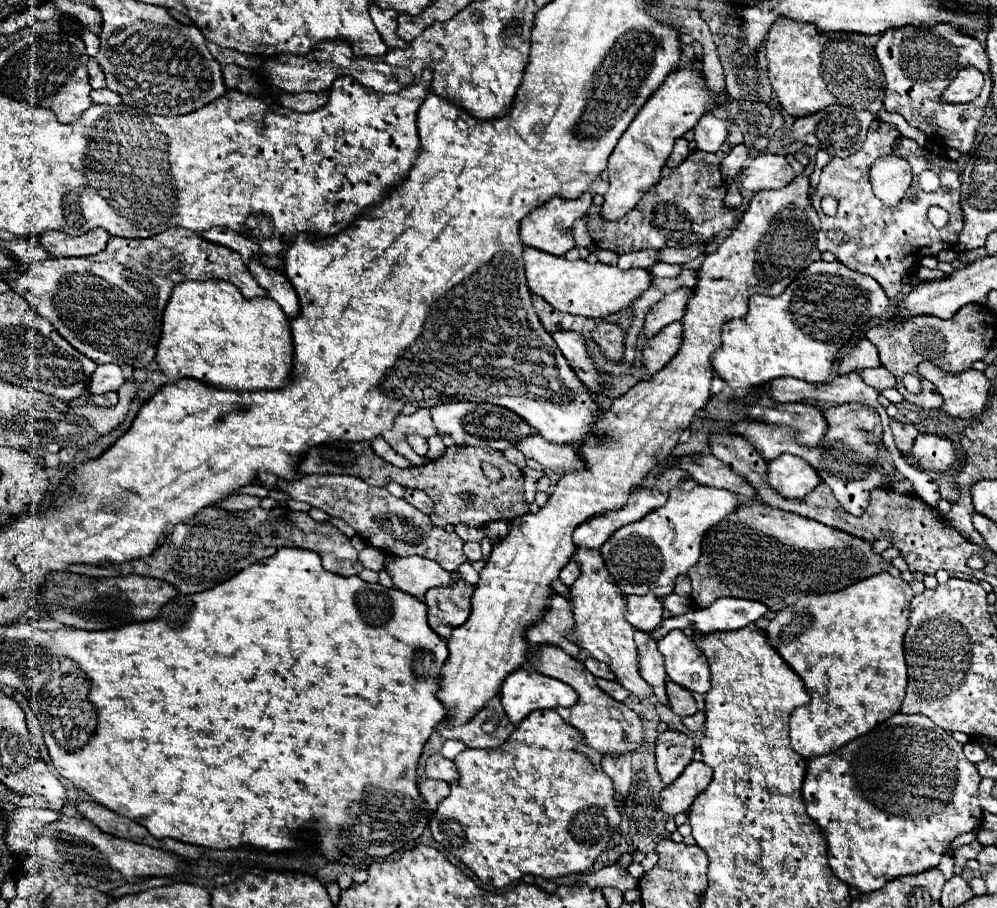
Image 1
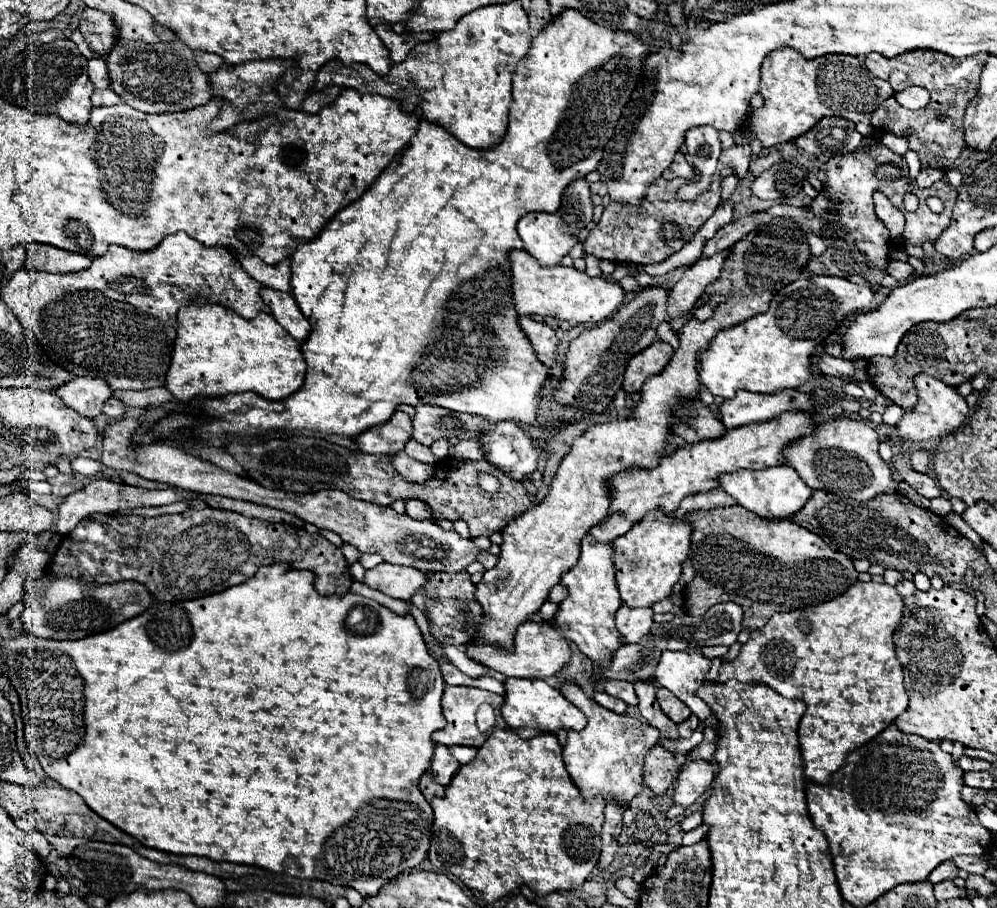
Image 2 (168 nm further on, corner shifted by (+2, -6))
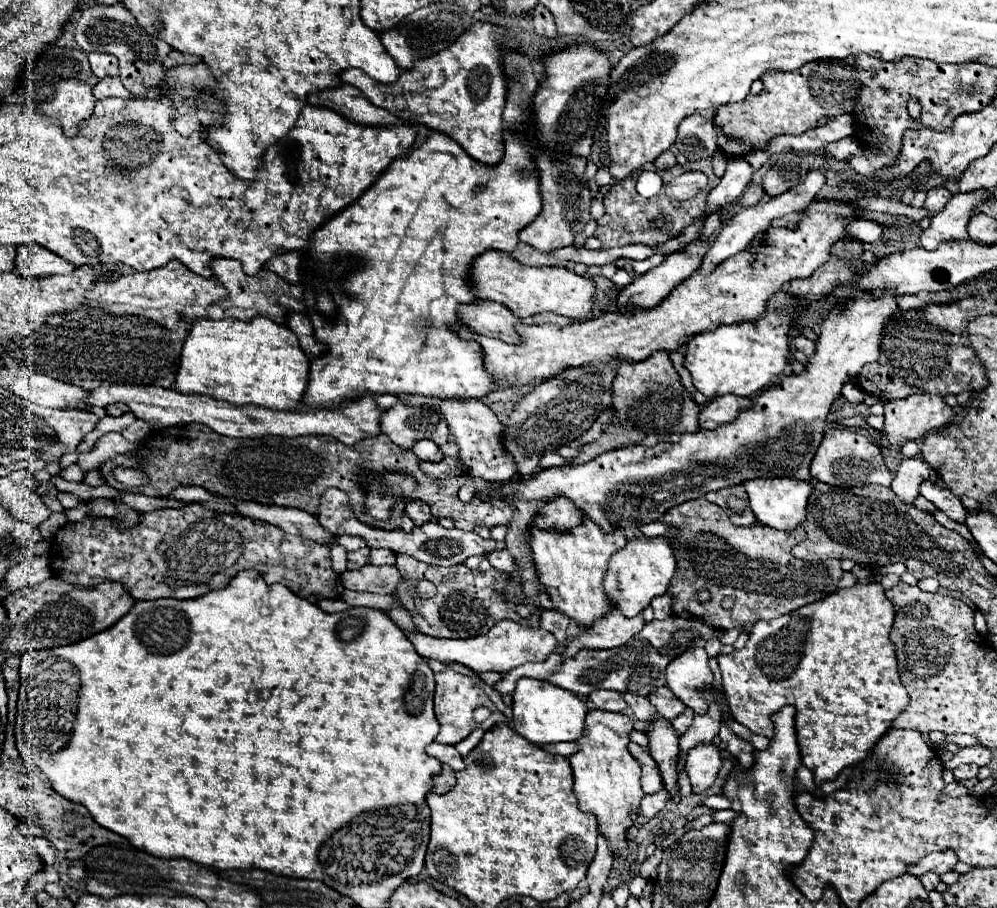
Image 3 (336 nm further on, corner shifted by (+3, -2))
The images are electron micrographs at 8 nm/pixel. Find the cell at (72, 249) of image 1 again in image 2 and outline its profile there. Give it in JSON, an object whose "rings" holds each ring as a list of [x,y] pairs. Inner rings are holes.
{"rings":[[[26,244],[26,268],[32,272],[50,272],[50,274],[70,274],[84,270],[92,258],[86,254],[70,254],[54,246]]]}

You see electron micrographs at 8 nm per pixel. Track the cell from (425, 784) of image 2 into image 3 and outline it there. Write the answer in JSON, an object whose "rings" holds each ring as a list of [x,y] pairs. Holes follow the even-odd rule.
{"rings":[[[443,766],[441,774],[433,776],[433,792],[445,794],[455,786],[455,772],[449,766]]]}

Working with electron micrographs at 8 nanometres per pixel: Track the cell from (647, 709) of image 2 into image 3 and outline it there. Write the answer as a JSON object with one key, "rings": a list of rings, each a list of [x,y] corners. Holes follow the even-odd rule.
{"rings":[[[657,716],[649,720],[649,754],[659,764],[663,784],[669,790],[669,794],[677,796],[677,754],[679,754],[679,734],[673,730],[671,722]]]}

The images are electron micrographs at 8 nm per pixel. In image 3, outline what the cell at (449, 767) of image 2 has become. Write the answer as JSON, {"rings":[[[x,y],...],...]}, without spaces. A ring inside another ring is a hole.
{"rings":[[[431,742],[427,746],[427,754],[429,756],[435,756],[439,762],[443,764],[449,764],[455,772],[461,772],[463,770],[463,760],[461,760],[461,754],[453,748],[453,746],[447,746],[447,744],[439,744],[439,742]]]}

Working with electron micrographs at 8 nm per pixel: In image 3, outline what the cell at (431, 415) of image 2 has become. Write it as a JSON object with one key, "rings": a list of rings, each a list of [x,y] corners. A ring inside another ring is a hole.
{"rings":[[[397,402],[391,410],[385,410],[381,418],[381,430],[395,444],[403,448],[413,448],[415,442],[423,438],[431,438],[433,430],[441,420],[443,418],[435,410]]]}

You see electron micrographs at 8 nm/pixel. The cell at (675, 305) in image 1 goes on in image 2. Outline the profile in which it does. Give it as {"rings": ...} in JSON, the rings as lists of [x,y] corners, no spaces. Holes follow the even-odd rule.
{"rings":[[[728,250],[708,256],[708,258],[698,258],[682,274],[682,278],[670,290],[670,298],[668,298],[668,316],[670,318],[682,316],[686,310],[690,310],[696,304],[696,300],[702,298],[704,288],[708,284],[716,282],[726,256],[728,256]]]}

